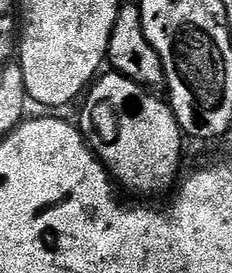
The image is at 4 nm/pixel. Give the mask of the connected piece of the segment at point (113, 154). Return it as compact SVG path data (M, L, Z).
M115 70L106 72L87 89L83 101L84 113L78 119L78 127L84 143L96 153L123 191L125 188L140 196L148 196L151 192L171 193L181 175L180 155L186 143L171 103L164 98L159 100L149 89Z

